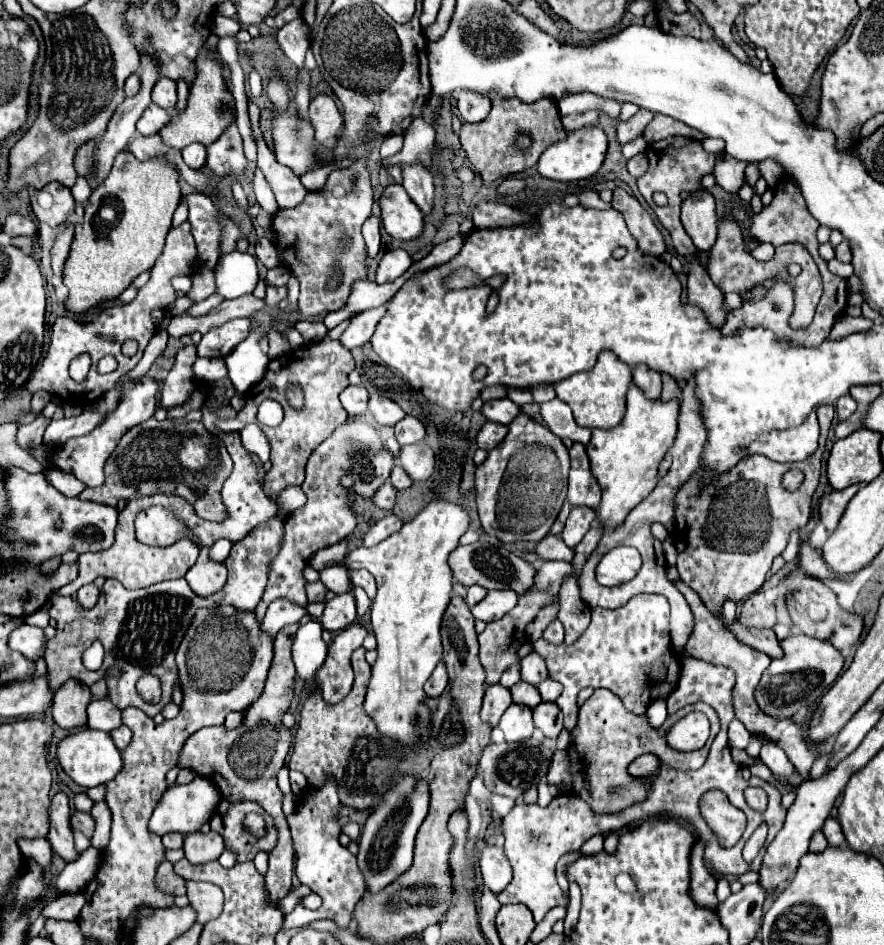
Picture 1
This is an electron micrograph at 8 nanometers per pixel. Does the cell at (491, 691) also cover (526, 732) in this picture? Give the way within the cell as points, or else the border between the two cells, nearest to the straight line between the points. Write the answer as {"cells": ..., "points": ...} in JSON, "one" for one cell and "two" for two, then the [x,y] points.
{"cells":"two","points":[[498,727],[500,718],[502,718],[504,712],[506,712],[506,710],[508,710],[508,708],[513,703]]}

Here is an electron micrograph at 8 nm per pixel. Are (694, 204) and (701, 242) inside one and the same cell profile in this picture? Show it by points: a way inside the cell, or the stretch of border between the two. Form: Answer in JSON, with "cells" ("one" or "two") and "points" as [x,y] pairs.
{"cells":"one","points":[[697,232]]}

